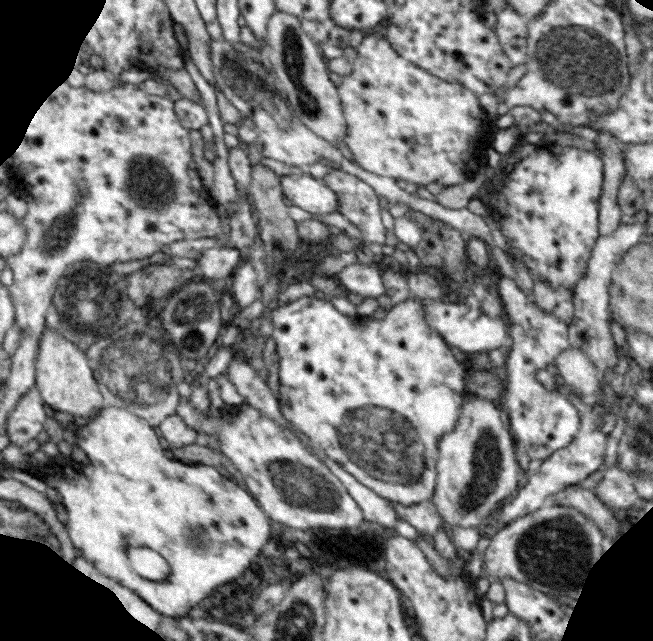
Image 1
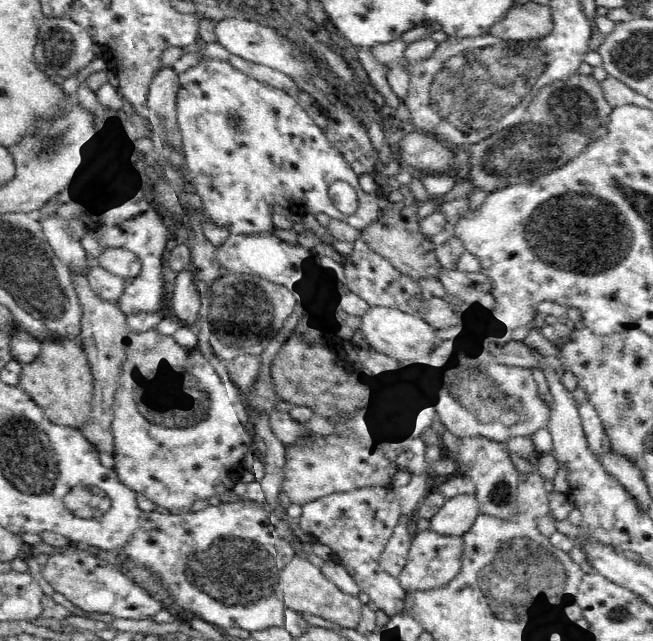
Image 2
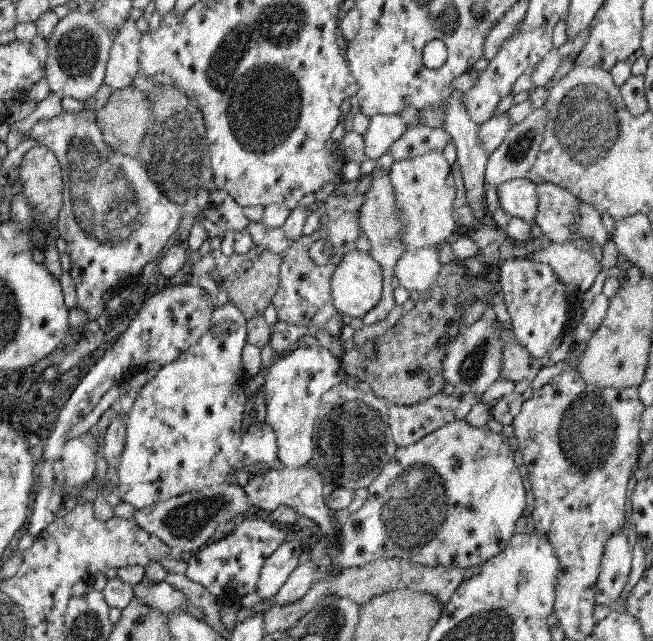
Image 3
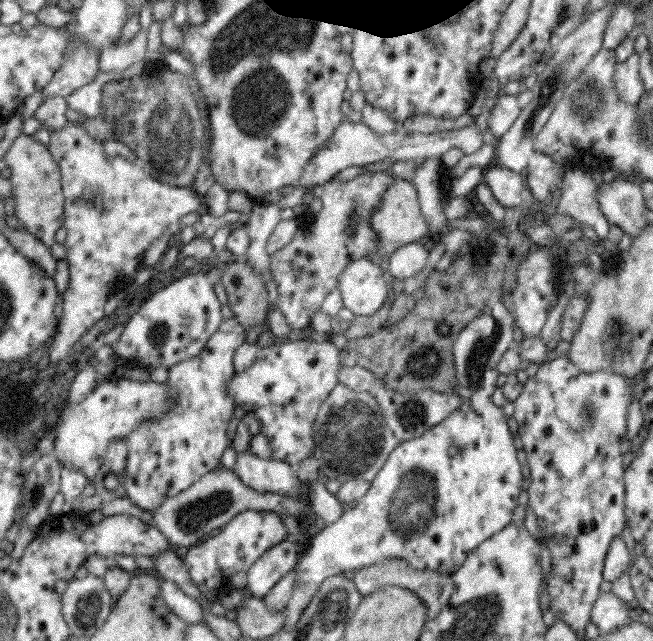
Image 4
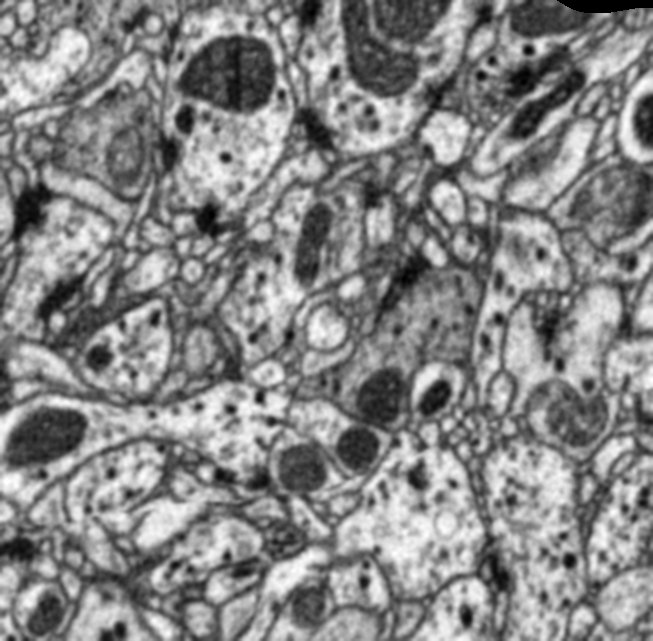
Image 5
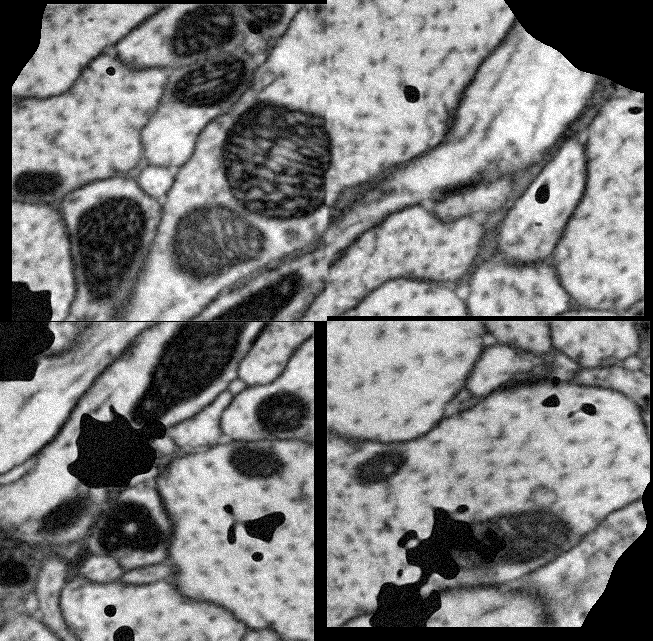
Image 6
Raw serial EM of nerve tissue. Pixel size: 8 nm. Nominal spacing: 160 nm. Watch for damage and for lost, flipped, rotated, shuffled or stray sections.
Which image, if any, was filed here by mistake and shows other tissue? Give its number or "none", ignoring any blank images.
6

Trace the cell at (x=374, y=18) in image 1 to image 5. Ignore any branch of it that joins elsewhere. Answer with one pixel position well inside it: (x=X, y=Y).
(x=445, y=195)

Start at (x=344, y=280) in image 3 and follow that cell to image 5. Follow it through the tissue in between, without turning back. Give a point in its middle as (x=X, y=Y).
(x=325, y=329)

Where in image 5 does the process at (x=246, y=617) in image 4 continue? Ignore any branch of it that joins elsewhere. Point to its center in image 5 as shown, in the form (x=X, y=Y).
(x=200, y=618)

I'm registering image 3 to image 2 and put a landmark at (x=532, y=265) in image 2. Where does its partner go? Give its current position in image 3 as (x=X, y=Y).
(x=301, y=149)

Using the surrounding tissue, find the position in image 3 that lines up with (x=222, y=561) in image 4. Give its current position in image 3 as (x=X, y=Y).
(x=217, y=566)

